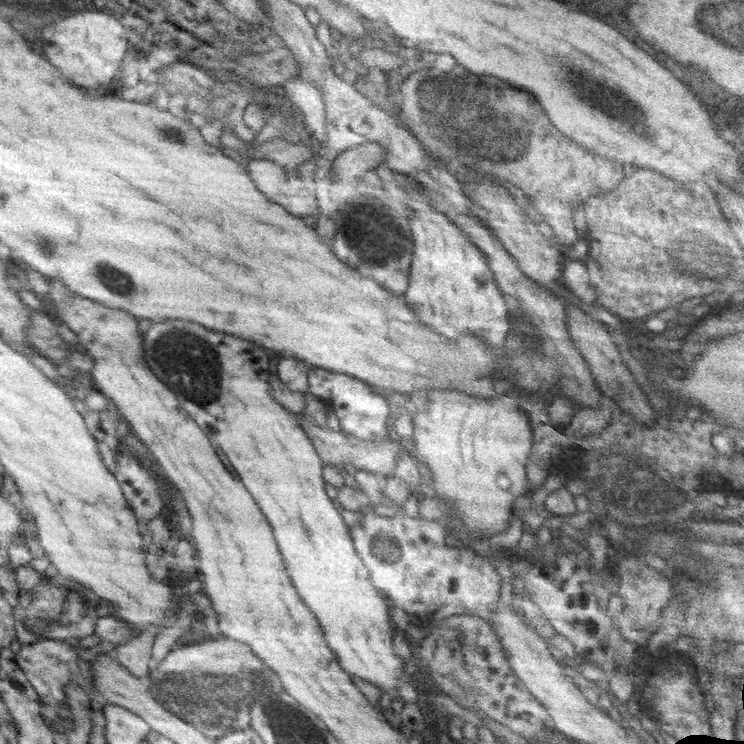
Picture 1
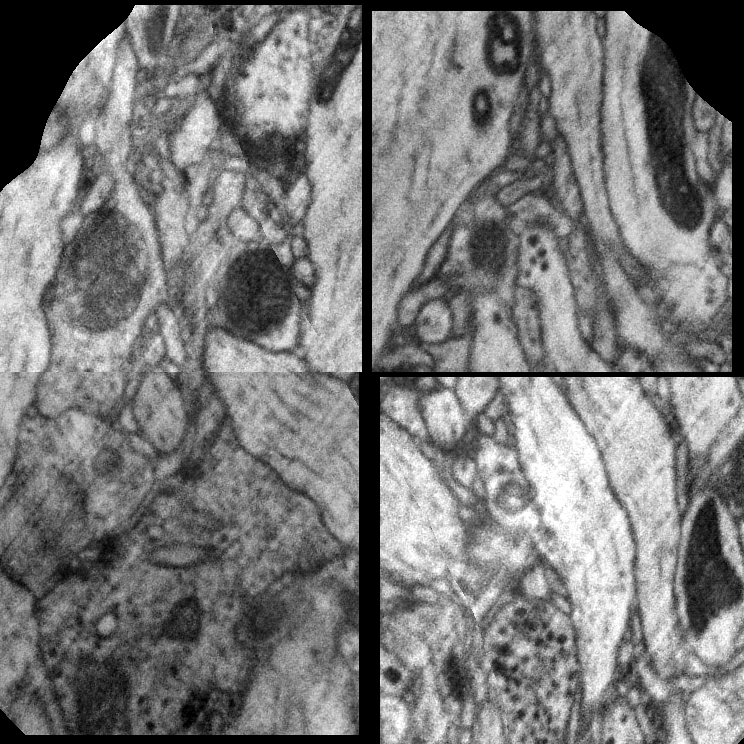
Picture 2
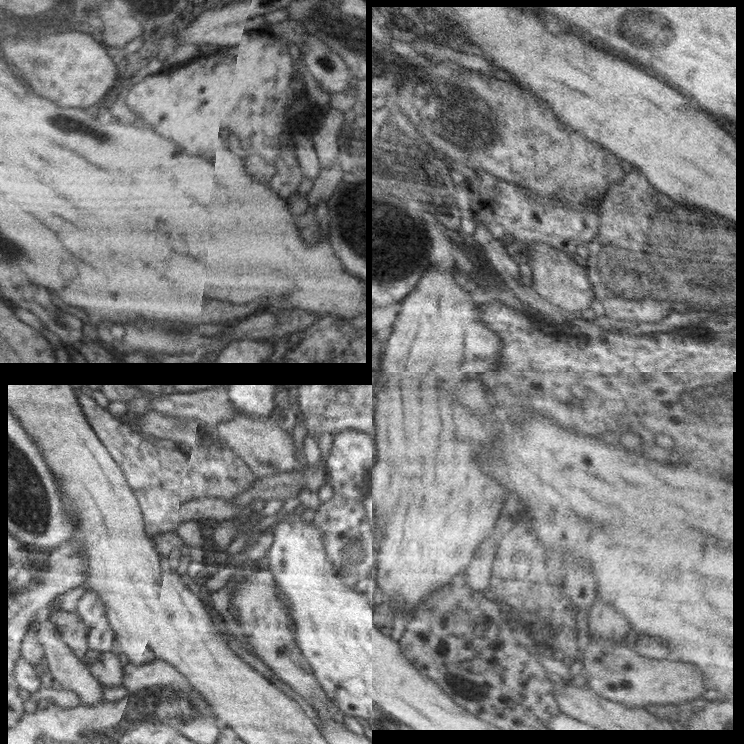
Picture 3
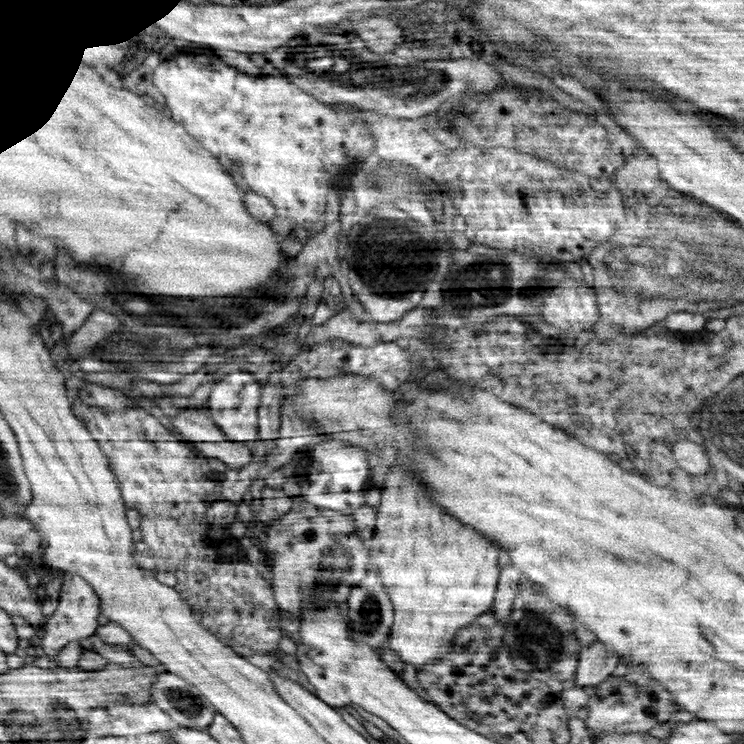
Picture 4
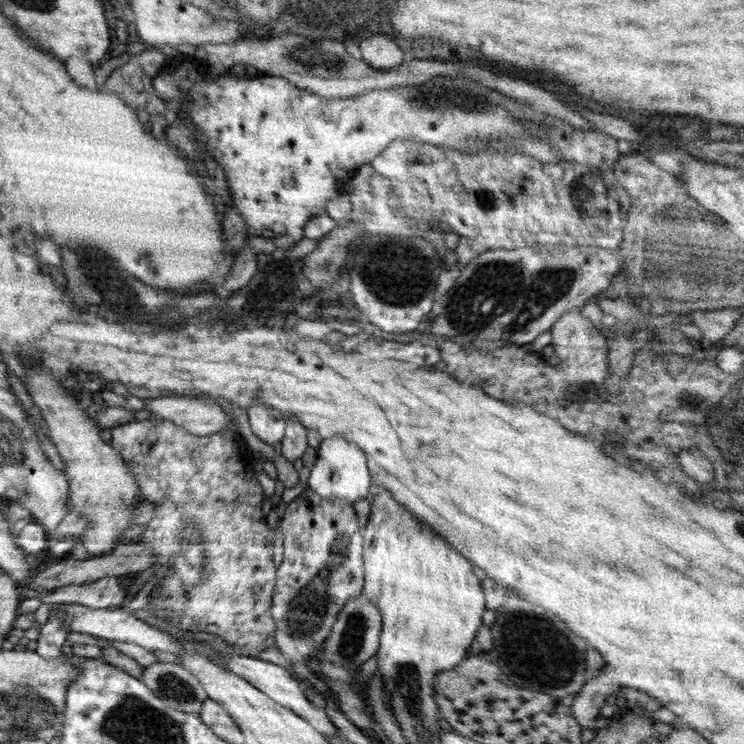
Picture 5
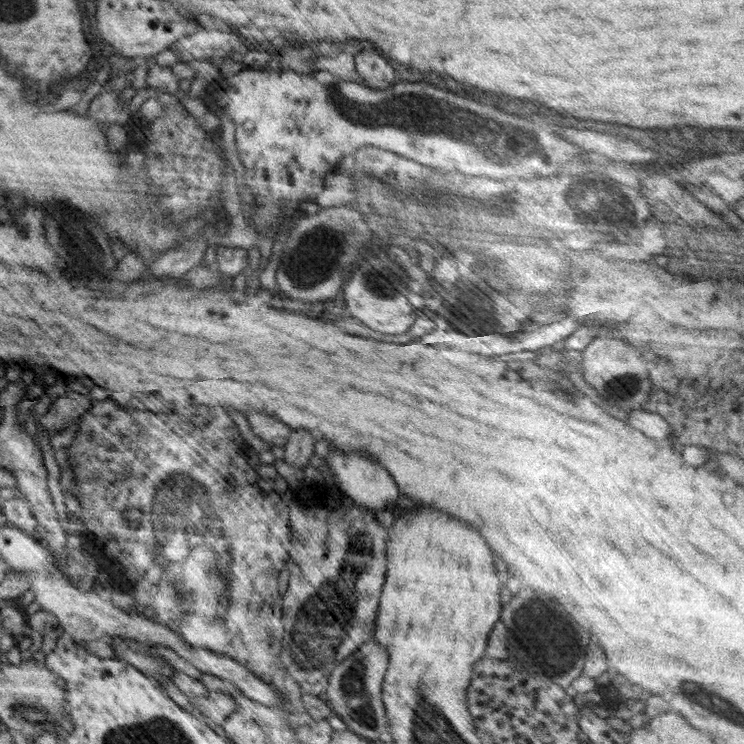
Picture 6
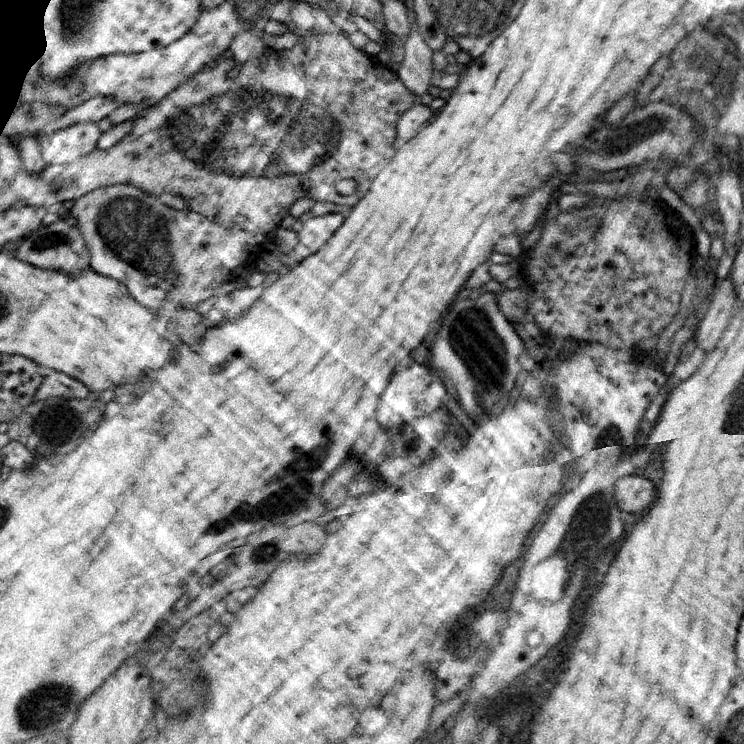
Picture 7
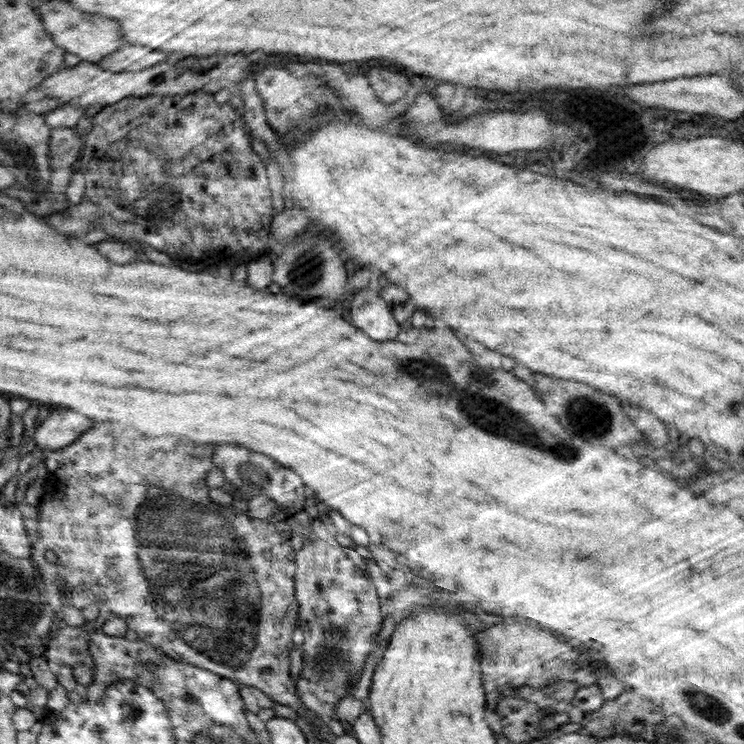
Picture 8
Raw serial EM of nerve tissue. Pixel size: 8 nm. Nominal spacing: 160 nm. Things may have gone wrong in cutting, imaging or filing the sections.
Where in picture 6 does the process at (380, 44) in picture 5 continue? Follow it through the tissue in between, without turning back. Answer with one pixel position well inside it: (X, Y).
(377, 73)

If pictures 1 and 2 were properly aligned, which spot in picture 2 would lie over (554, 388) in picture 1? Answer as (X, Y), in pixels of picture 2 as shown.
(236, 510)

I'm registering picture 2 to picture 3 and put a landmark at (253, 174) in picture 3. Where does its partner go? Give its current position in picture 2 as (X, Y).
(320, 191)

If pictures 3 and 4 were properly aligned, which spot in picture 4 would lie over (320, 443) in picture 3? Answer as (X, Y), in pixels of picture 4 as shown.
(306, 445)

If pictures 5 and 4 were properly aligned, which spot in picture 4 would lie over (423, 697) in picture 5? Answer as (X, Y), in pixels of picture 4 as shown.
(427, 697)

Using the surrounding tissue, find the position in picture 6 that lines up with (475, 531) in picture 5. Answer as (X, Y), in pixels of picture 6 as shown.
(514, 517)

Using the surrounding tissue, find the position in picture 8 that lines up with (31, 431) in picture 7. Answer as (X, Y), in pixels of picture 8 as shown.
(563, 681)

